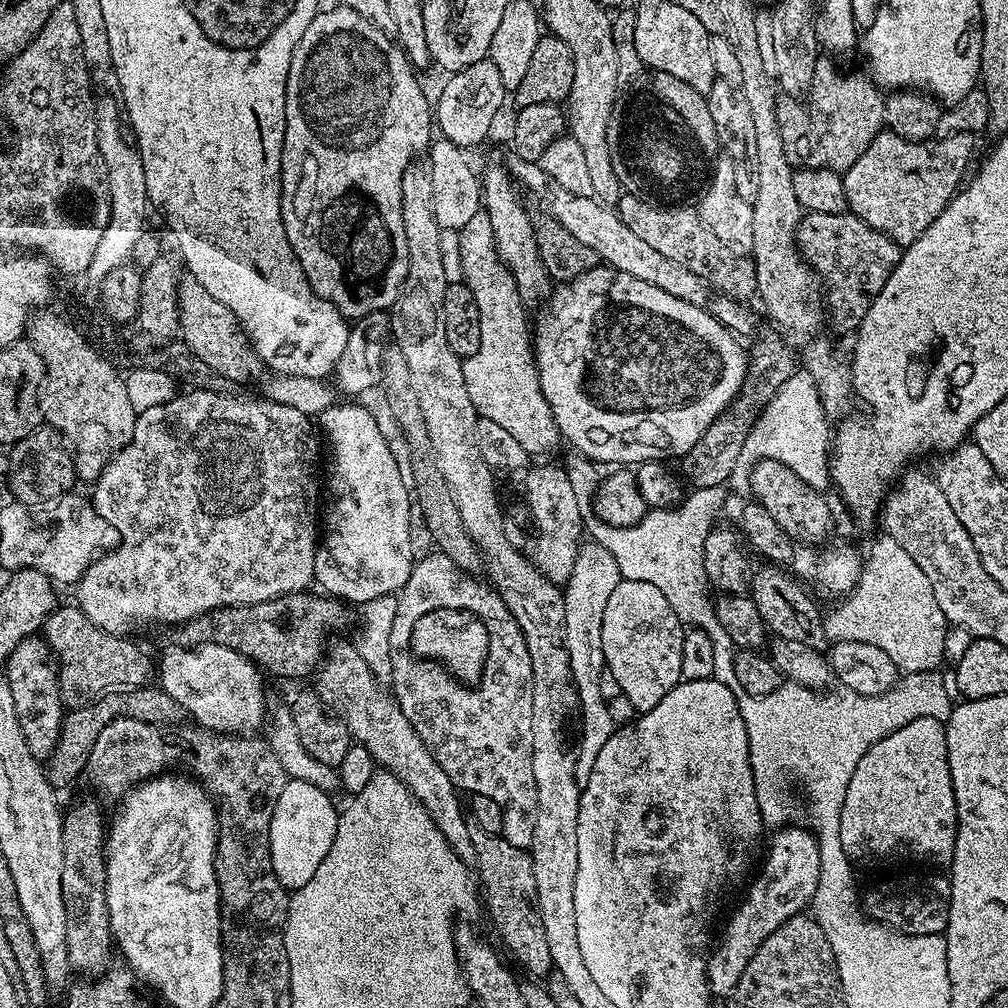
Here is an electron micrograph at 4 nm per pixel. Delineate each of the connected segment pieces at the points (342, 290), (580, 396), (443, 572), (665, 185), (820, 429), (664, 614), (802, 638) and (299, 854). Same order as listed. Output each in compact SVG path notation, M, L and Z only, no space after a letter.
M339 6L327 8L317 12L310 26L306 26L306 34L302 34L294 50L294 58L290 58L290 74L286 82L286 134L282 146L280 205L286 238L312 289L331 302L345 318L359 318L391 309L404 286L404 279L408 273L408 247L406 234L402 230L402 176L406 166L417 159L416 151L419 148L427 149L433 139L434 108L430 100L424 97L424 92L416 81L417 69L389 33L374 26L374 22L362 18L362 14L354 10Z
M597 266L578 278L561 283L556 293L553 291L547 297L548 309L534 320L534 355L538 382L541 384L542 394L553 411L554 422L560 431L561 437L575 451L587 456L593 462L612 466L639 466L645 461L671 461L670 458L679 458L706 434L706 426L714 422L727 410L729 404L735 400L740 387L748 373L749 353L743 348L741 341L729 328L724 328L706 310L694 306L690 302L682 302L682 298L674 298L674 294L666 294L666 290L658 290L658 286L650 286L650 282L642 282L642 278L634 278L616 268Z
M432 550L429 556L424 556L415 561L412 573L404 587L396 596L396 613L394 614L394 626L390 626L390 666L392 674L390 677L390 691L396 697L402 714L414 726L418 738L430 750L430 754L446 770L446 774L452 783L456 785L461 793L477 796L486 794L486 798L494 798L498 806L502 806L504 815L504 831L502 833L510 846L531 849L534 842L534 829L538 823L538 790L534 782L534 682L532 681L532 667L530 666L530 650L526 650L526 638L518 626L518 622L510 614L502 597L496 593L495 588L489 586L483 579L477 578L471 572L464 572L439 550Z
M651 70L641 72L636 80L631 81L617 95L616 105L612 107L612 117L606 130L606 142L610 146L610 162L614 162L614 174L618 174L618 182L621 189L629 196L650 200L652 203L661 206L692 206L701 200L712 181L712 175L716 169L716 157L721 155L722 152L722 145L714 126L714 118L710 118L710 106L708 105L707 95L694 90L694 86L686 86L686 82L681 82L679 78L674 78L674 74L653 72Z
M804 370L797 371L761 410L752 426L746 445L747 455L765 460L780 460L803 484L824 490L830 484L830 419L825 415L815 380Z
M621 579L607 599L602 619L602 654L604 667L610 680L620 687L620 692L633 704L637 713L654 710L674 686L682 680L682 642L686 628L670 606L662 591L648 582Z
M780 566L757 567L752 574L750 595L754 606L758 606L758 614L762 614L762 622L767 624L768 631L775 639L792 640L802 647L823 649L829 640L824 633L822 611L808 597L808 592L794 577Z
M289 779L288 785L282 790L278 802L274 806L274 818L270 822L270 854L274 862L274 874L283 888L295 890L306 886L310 878L314 878L318 866L322 866L322 858L334 846L334 838L338 830L338 808L332 805L332 800L327 791L318 786L310 786L310 782Z

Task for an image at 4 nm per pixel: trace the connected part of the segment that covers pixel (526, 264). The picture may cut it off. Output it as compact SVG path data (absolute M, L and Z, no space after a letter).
M492 164L485 172L482 172L482 206L493 227L497 253L504 264L507 265L508 270L512 272L521 297L525 301L536 300L540 295L543 297L549 291L550 277L548 271L544 269L540 255L538 255L538 246L534 238L529 209L526 210L520 205L520 200L516 197L515 191L517 192L517 189L514 187L512 177L508 174L507 167L500 165L499 168L498 165Z

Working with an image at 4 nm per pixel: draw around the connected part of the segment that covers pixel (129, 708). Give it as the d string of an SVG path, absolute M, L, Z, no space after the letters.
M145 686L142 688L129 688L118 692L107 692L92 704L84 704L81 708L73 708L64 717L64 724L60 727L60 737L56 749L46 760L46 775L53 789L61 790L67 784L85 775L90 750L94 750L94 742L98 742L98 734L110 726L110 722L130 718L138 722L146 722L157 726L176 726L180 719L185 719L186 713L170 694L166 694L159 686Z

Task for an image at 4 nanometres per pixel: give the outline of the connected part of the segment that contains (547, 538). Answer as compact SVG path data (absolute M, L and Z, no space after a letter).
M552 464L534 469L524 480L524 492L528 495L528 508L532 511L537 532L536 549L530 552L530 559L547 580L564 586L574 570L575 558L582 543L583 520L579 516L578 494L574 492L574 486L570 486L567 471Z

